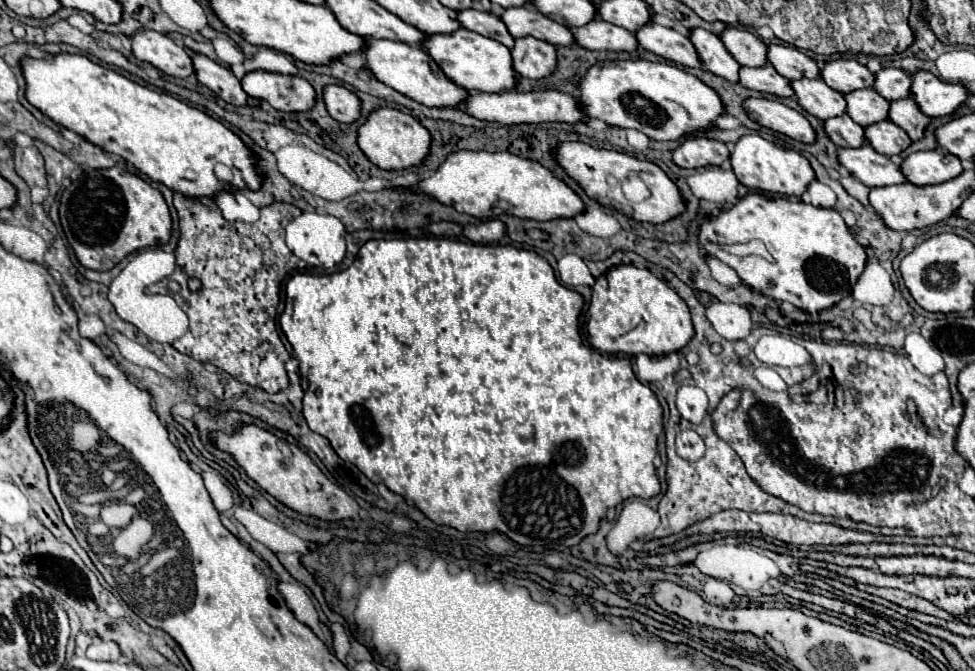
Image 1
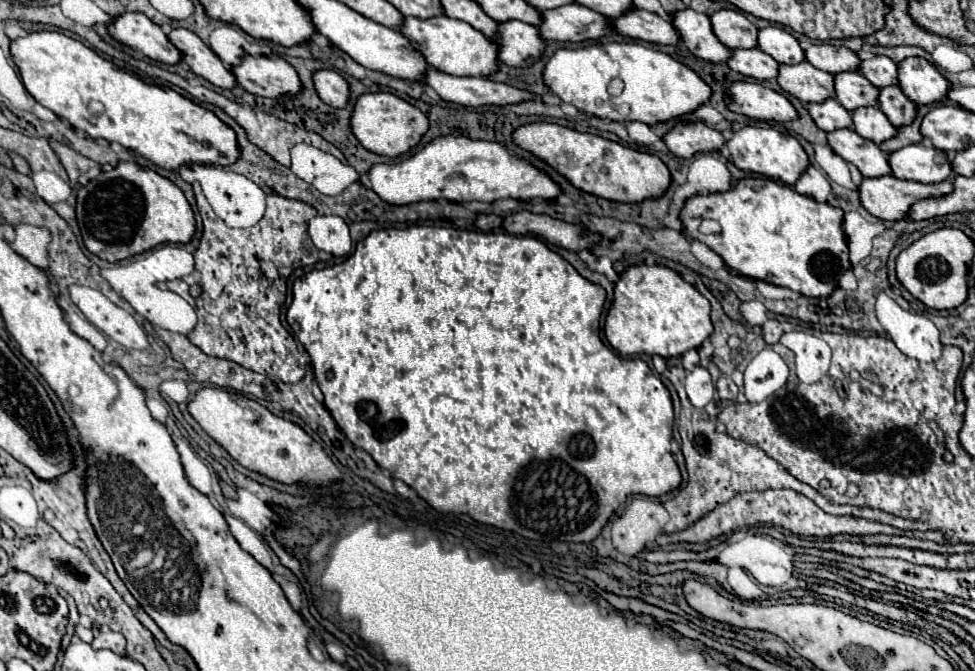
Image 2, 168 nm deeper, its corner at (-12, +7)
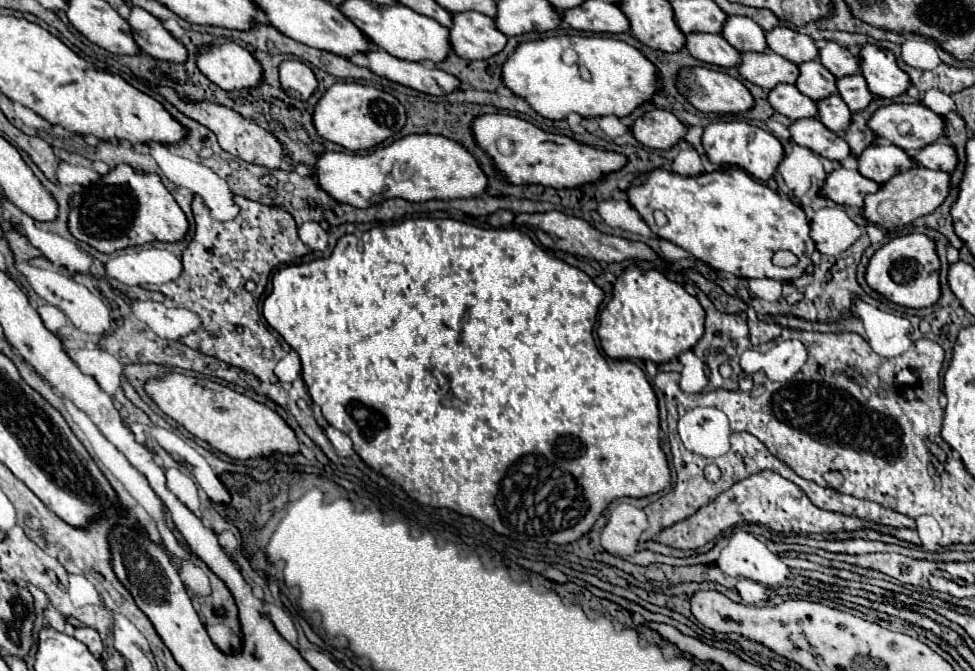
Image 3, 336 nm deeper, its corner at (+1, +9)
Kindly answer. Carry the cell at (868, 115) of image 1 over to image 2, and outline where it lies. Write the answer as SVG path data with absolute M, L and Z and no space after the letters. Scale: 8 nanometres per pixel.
M838 73L836 99L848 111L856 111L860 107L878 107L878 87L870 85L862 73Z

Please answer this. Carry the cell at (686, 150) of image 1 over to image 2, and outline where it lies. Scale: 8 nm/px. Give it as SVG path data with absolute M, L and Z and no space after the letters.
M690 121L676 123L676 127L664 135L664 143L676 157L690 159L696 153L718 151L726 143L726 137L702 121Z

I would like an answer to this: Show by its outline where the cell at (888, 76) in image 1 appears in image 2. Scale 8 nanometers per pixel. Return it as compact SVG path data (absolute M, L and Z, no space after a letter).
M876 57L870 61L862 61L862 75L866 75L866 79L870 83L874 83L878 89L886 87L886 85L898 85L898 67L892 59L888 57Z

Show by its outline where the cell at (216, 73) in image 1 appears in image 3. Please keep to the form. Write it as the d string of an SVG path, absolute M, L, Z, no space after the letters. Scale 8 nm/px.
M131 7L127 23L131 25L133 39L143 53L153 55L155 59L173 59L173 63L177 63L177 59L185 59L185 47L145 9Z

